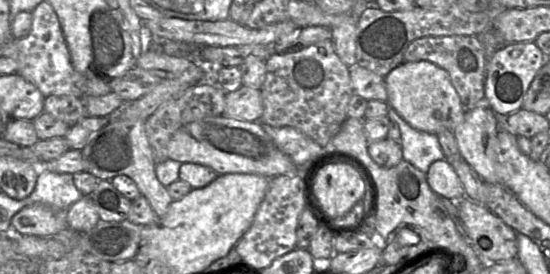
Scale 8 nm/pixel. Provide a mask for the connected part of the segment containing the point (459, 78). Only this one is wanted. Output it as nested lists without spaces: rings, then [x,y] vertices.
[[[474,35],[425,36],[413,40],[406,48],[404,62],[429,61],[445,69],[455,87],[464,109],[485,104],[486,52]]]

